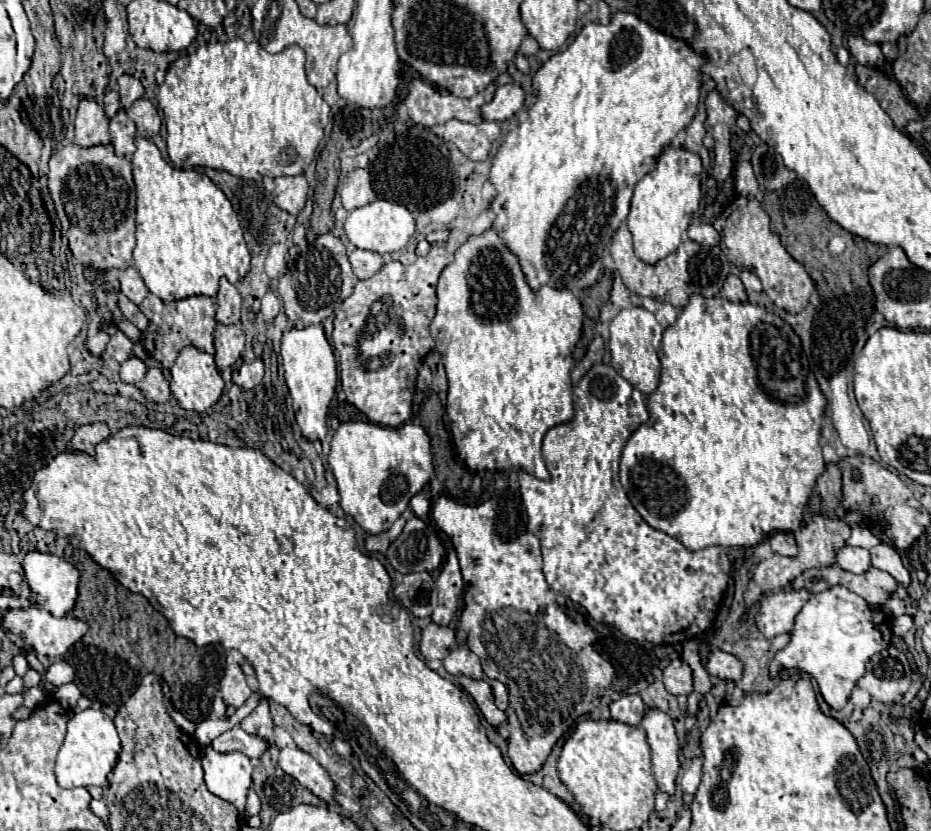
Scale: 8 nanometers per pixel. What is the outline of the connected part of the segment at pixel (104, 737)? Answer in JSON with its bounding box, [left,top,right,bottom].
[56,708,122,788]

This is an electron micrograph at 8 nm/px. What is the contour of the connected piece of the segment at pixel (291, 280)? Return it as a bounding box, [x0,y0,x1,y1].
[278,232,356,328]

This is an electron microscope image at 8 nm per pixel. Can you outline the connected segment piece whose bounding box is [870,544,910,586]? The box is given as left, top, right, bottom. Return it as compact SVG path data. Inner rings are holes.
M878 544L878 546L870 548L870 558L872 558L872 566L874 568L892 574L902 586L910 584L910 574L902 566L902 560L900 560L900 556L898 556L898 552L896 552L894 546L890 546L890 544Z

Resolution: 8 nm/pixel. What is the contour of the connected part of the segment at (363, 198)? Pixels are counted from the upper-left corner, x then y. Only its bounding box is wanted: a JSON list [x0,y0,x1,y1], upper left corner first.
[340,168,376,210]

